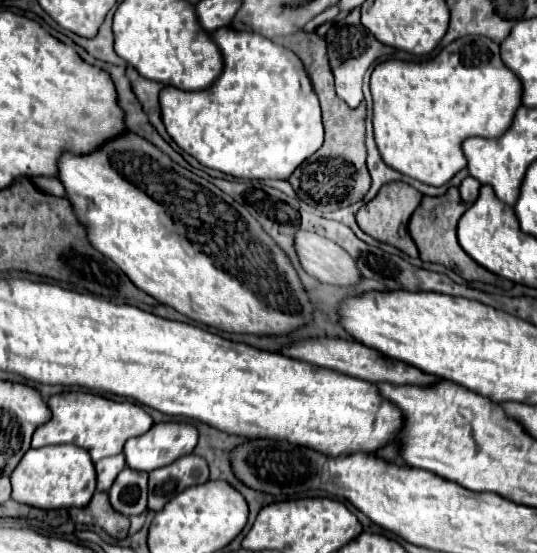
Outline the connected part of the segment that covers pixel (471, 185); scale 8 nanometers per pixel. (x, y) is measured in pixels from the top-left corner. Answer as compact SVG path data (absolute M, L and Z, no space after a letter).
M467 176L467 178L461 182L461 186L459 186L463 202L465 202L465 204L473 204L473 202L477 200L477 196L479 196L479 188L481 188L481 184L479 184L475 178Z

